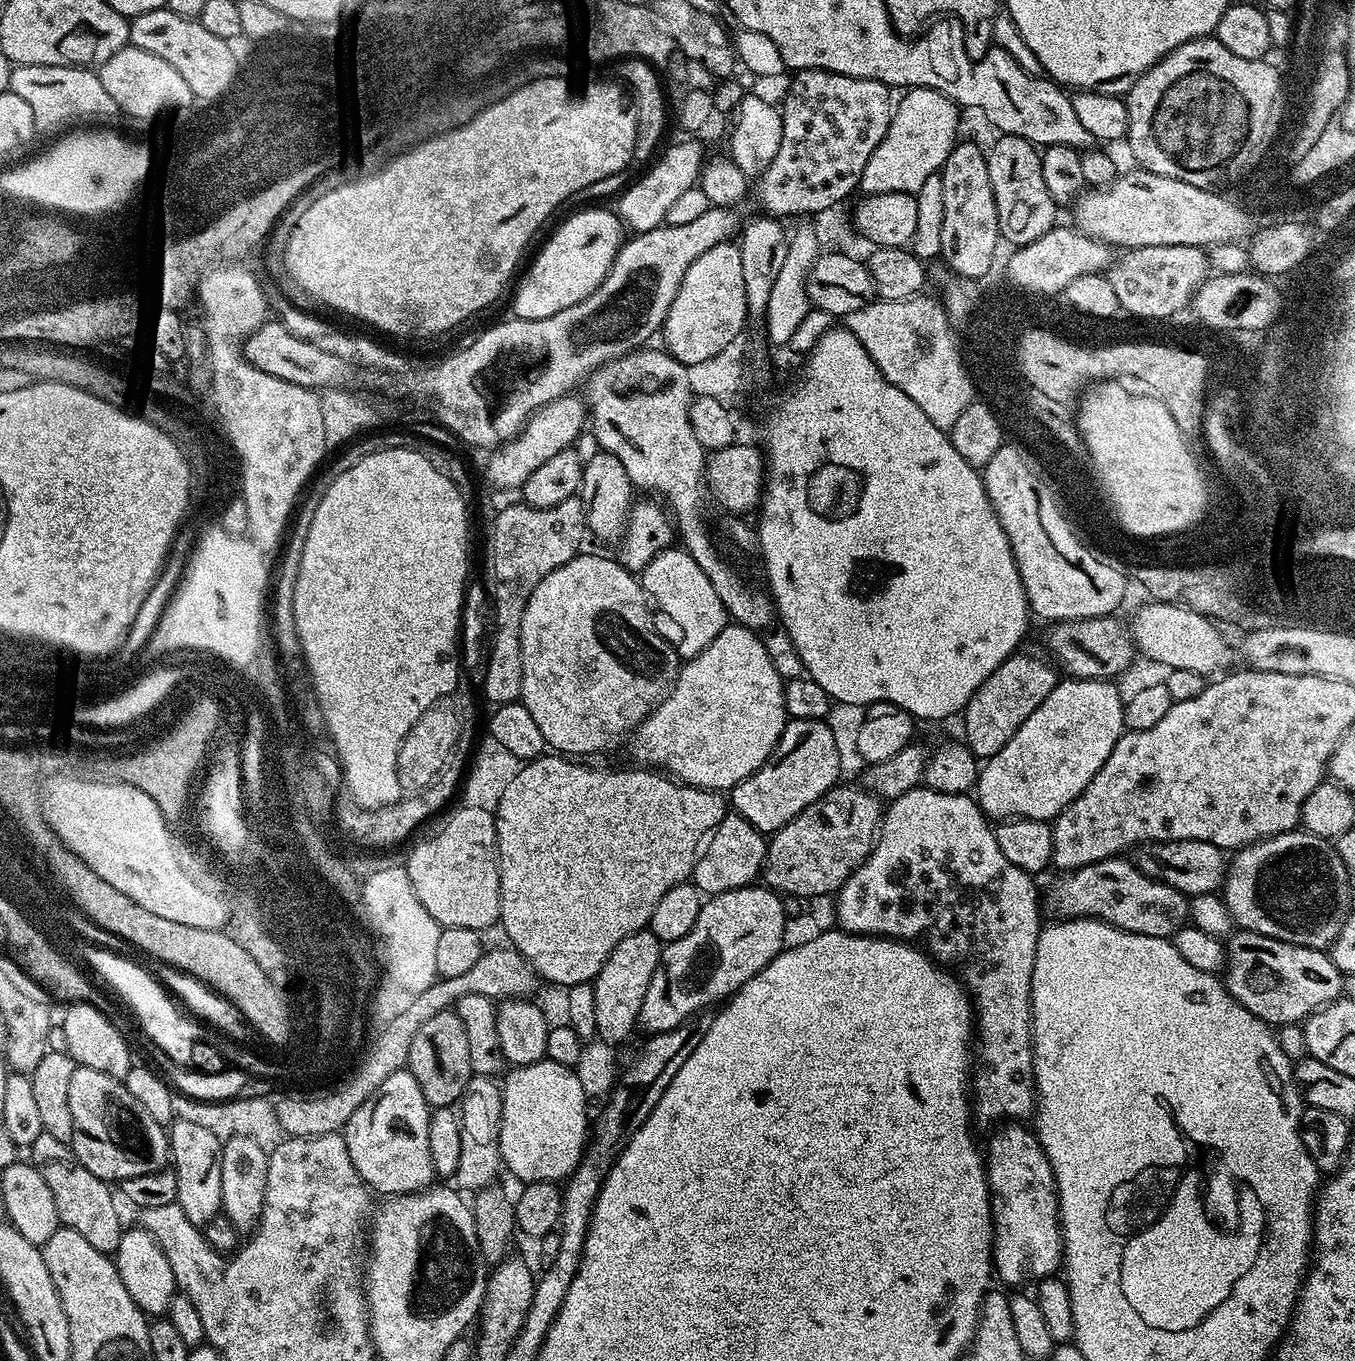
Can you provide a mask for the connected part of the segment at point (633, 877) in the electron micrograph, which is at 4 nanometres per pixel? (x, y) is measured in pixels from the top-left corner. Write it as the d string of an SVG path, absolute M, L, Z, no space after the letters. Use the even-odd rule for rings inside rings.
M545 754L537 760L529 760L520 767L510 786L503 791L502 800L494 811L496 818L496 854L500 862L500 918L504 932L508 935L507 943L517 948L526 958L526 962L536 972L541 981L549 980L552 984L586 984L595 981L602 970L606 958L626 938L635 932L648 928L654 914L654 906L662 902L666 890L685 883L691 877L696 857L713 828L717 828L726 814L726 800L719 791L711 788L693 788L691 784L677 782L667 774L661 774L647 766L632 768L587 768L587 763L565 758L560 754Z

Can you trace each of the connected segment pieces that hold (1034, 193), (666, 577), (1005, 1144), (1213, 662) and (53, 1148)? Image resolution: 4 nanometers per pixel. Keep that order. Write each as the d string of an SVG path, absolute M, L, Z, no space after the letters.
M1006 136L995 137L992 149L987 149L990 186L994 190L994 206L998 210L1000 235L1012 246L1023 246L1042 238L1051 228L1057 227L1058 205L1050 198L1046 182L1042 178L1041 149L1026 138Z
M683 547L665 548L644 567L638 579L648 593L651 603L664 611L664 616L680 631L680 641L675 641L674 647L681 657L697 656L730 622L728 612L722 606L722 598L710 586L710 578L702 574L702 566L694 562L694 558L685 552Z
M1008 1122L1000 1128L988 1140L988 1152L986 1148L986 1171L988 1174L988 1191L992 1193L992 1262L994 1272L997 1277L1000 1276L1008 1284L1024 1284L1027 1280L1039 1282L1046 1276L1057 1275L1064 1258L1064 1239L1060 1236L1060 1203L1056 1193L1056 1176L1052 1173L1050 1162L1038 1142L1035 1131L1031 1127L1023 1128L1025 1125L1020 1122Z
M1147 603L1130 619L1132 643L1136 645L1141 657L1145 656L1156 664L1165 664L1168 670L1194 670L1205 678L1233 667L1232 648L1209 617L1192 608L1185 608L1183 604Z
M45 1132L38 1138L34 1138L34 1142L30 1146L31 1152L30 1162L38 1170L38 1174L42 1174L42 1178L46 1178L46 1186L50 1186L50 1194L54 1194L54 1206L58 1206L58 1218L61 1225L70 1230L78 1230L78 1234L82 1234L82 1238L86 1238L86 1242L90 1242L90 1246L94 1246L94 1250L109 1254L115 1253L120 1241L122 1225L120 1225L120 1212L116 1209L117 1197L114 1192L114 1197L112 1197L112 1192L108 1189L111 1188L109 1181L90 1174L90 1170L86 1170L86 1166L82 1166L82 1162L76 1160L76 1155L69 1145L58 1142L58 1138L53 1138Z

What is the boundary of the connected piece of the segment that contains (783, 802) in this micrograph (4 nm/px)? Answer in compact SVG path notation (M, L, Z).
M789 719L766 762L747 780L730 790L735 815L746 818L750 826L771 834L796 817L806 806L837 787L840 776L840 748L836 736L824 720Z

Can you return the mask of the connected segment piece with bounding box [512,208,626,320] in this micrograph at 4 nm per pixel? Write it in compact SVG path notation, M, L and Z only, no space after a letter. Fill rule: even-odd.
M588 208L585 212L576 212L569 220L564 220L556 228L556 233L540 248L540 253L532 260L528 273L519 277L514 288L516 297L512 300L512 308L517 320L537 320L550 318L550 314L558 314L558 310L566 310L566 306L574 306L582 302L606 278L614 258L620 252L620 246L626 239L626 228L615 211L607 212L604 208Z

